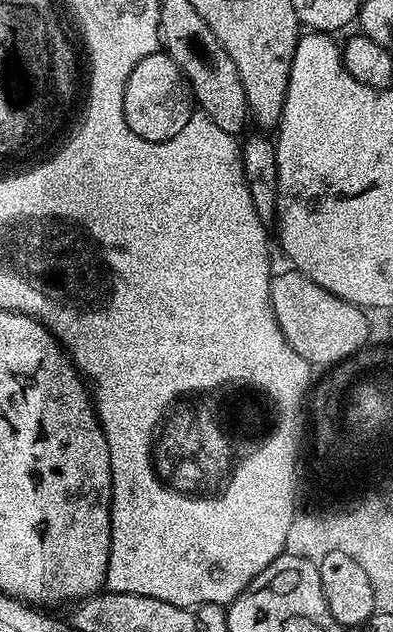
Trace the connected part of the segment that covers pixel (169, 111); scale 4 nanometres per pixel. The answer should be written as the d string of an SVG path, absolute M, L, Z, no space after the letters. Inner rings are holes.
M165 51L144 57L132 69L124 86L124 119L131 132L151 142L173 138L189 121L195 101L181 67Z

